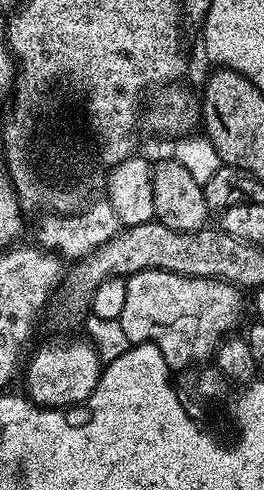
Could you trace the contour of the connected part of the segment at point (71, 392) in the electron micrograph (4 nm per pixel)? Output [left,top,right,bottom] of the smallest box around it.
[23,338,102,409]

